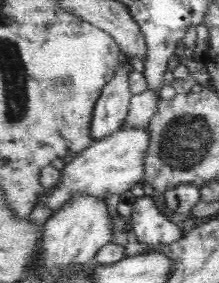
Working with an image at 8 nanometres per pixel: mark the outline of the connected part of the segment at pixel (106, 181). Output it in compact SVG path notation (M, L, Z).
M125 126L102 139L94 140L91 147L84 149L61 170L62 183L54 190L48 190L40 204L44 204L56 213L70 197L74 195L94 195L105 198L108 195L120 195L131 190L136 183L144 180L146 161L150 155L151 138L148 127Z

